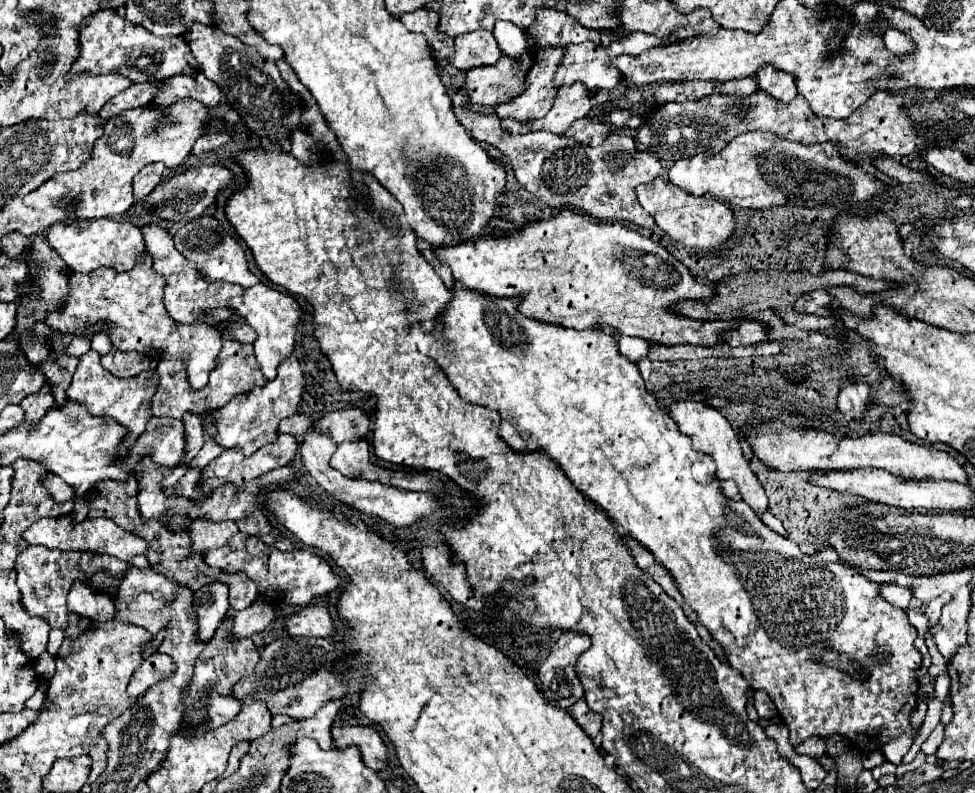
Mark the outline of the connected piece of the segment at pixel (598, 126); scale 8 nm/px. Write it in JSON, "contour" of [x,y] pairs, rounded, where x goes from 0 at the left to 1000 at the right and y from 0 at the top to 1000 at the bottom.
{"contour":[[[596,150],[592,155],[588,155],[579,170],[600,180],[600,183],[606,183],[606,185],[612,185],[618,180],[618,175],[625,170],[627,160],[623,160],[623,155],[616,155],[614,150]]]}

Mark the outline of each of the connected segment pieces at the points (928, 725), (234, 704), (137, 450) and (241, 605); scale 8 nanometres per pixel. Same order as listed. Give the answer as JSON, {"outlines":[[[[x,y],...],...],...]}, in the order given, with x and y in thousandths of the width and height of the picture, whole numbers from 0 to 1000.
{"outlines":[[[[957,881],[951,887],[951,902],[949,902],[949,909],[947,909],[947,914],[945,914],[945,922],[943,922],[943,927],[938,929],[938,934],[936,934],[936,939],[934,939],[934,945],[932,945],[932,950],[926,955],[926,962],[932,962],[943,947],[945,947],[945,939],[947,939],[947,934],[953,929],[953,924],[959,919],[959,914],[963,912],[963,907],[965,907],[965,894],[967,894],[967,887],[963,884],[963,881]]],[[[216,871],[214,876],[214,917],[225,917],[245,899],[245,884],[231,881]]],[[[157,526],[151,533],[149,546],[132,566],[132,574],[126,576],[126,581],[134,594],[138,594],[138,584],[149,574],[155,574],[161,586],[182,589],[188,579],[188,564],[188,533],[175,526]]],[[[228,721],[225,726],[224,733],[235,738],[235,760],[239,768],[253,768],[266,753],[266,743],[262,740],[257,730],[253,730],[250,723],[232,724]]]]}

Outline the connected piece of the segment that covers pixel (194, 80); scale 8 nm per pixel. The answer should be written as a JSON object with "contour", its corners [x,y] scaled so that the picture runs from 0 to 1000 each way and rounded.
{"contour":[[[206,90],[198,95],[179,95],[171,105],[173,110],[157,122],[155,130],[163,130],[163,135],[171,135],[173,130],[196,122],[200,127],[206,127],[210,135],[221,135],[227,127],[225,110],[214,102]]]}

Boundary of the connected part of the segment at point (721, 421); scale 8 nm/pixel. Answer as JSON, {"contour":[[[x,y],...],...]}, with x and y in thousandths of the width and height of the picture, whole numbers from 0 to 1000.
{"contour":[[[698,506],[698,508],[690,508],[686,513],[686,521],[690,526],[690,531],[696,536],[696,544],[701,549],[707,549],[711,556],[711,566],[713,569],[721,569],[725,574],[731,576],[731,581],[735,584],[735,604],[742,607],[754,607],[754,612],[758,614],[758,627],[776,647],[785,647],[787,644],[787,624],[781,614],[781,609],[776,607],[774,596],[768,591],[768,584],[764,581],[760,564],[758,564],[758,551],[752,546],[748,531],[733,518],[731,513],[723,513],[721,508],[713,508],[713,506]]]}

